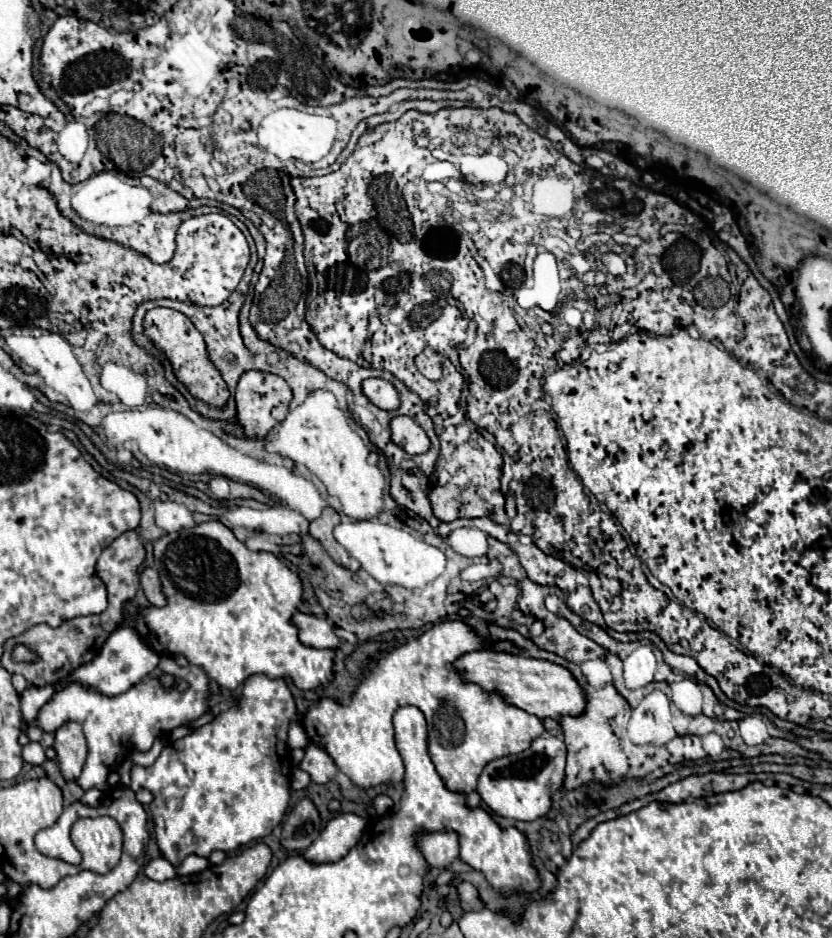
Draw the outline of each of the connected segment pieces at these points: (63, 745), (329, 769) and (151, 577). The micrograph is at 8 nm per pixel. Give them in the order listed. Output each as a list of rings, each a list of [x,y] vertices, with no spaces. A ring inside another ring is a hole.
[[[67,722],[55,732],[57,762],[65,780],[77,780],[87,760],[87,744],[83,730],[77,722]]]
[[[309,744],[305,750],[305,758],[299,764],[301,770],[305,770],[313,782],[317,784],[325,784],[329,780],[335,778],[337,766],[333,762],[333,758],[329,758],[329,754],[317,746],[317,744]]]
[[[145,568],[139,576],[141,580],[141,588],[147,596],[147,600],[153,604],[153,606],[165,606],[165,596],[163,596],[163,590],[161,590],[161,582],[159,582],[159,576],[153,568]]]

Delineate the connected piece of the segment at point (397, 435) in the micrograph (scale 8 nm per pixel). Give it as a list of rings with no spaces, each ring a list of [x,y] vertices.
[[[395,416],[389,422],[391,442],[401,446],[407,454],[425,454],[429,450],[429,438],[423,428],[409,416]]]

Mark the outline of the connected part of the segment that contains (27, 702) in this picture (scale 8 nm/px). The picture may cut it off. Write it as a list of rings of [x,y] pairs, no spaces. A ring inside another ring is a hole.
[[[51,685],[44,687],[29,686],[21,694],[21,716],[23,724],[31,724],[37,718],[37,710],[47,702],[54,694],[54,688]]]

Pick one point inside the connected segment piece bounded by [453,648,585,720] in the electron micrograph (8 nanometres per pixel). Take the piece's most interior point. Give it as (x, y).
(546, 690)

